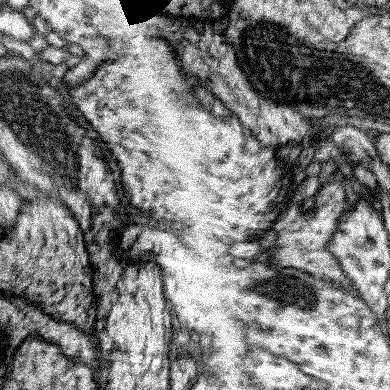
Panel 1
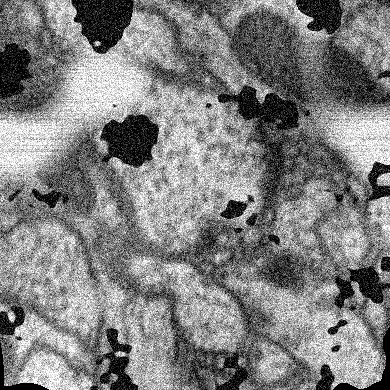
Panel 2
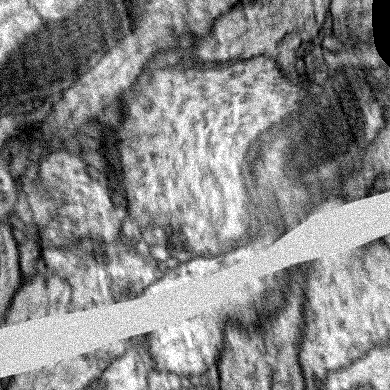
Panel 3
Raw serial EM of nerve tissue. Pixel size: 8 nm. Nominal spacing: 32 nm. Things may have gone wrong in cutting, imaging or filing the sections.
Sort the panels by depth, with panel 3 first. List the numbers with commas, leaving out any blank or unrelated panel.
3, 2, 1

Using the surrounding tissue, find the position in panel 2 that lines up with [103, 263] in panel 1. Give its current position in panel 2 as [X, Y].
[108, 281]

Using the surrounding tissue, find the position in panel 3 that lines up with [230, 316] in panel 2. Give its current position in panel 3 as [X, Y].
[163, 334]

